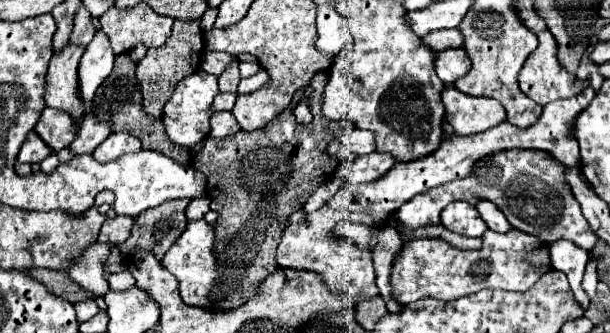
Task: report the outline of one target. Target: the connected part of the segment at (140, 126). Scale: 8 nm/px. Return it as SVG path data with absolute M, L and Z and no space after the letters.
M127 53L115 57L115 67L113 67L109 79L105 79L105 83L101 83L101 87L97 89L97 95L91 101L91 113L99 121L111 123L113 133L127 131L127 133L139 137L143 143L143 149L157 151L157 153L161 153L161 155L165 155L165 157L169 157L181 165L191 163L191 153L169 141L165 127L163 127L163 121L145 115L145 111L141 107L141 87L139 87L137 77L135 77L135 63L131 61L131 57Z

